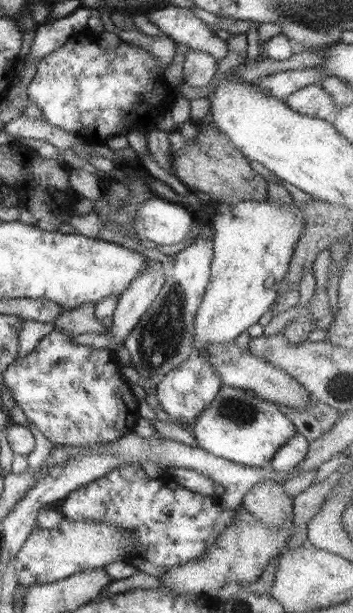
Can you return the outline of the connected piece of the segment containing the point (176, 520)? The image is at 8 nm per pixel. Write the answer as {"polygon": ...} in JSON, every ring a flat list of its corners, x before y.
{"polygon":[[133,463,123,464,68,493,61,514,69,520,101,521,113,528,129,530,135,545,125,553,123,561,158,578,171,568,203,558,218,541,219,532,227,524,233,524,237,516,236,509,223,509,220,499,193,492,177,484,169,474,151,478,142,465]]}

